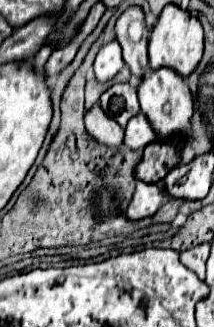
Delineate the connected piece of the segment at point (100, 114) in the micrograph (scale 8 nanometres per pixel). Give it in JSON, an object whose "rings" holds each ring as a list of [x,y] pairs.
{"rings":[[[93,105],[85,113],[85,127],[103,145],[109,145],[109,147],[123,145],[123,129],[111,117],[107,117],[99,105]]]}

